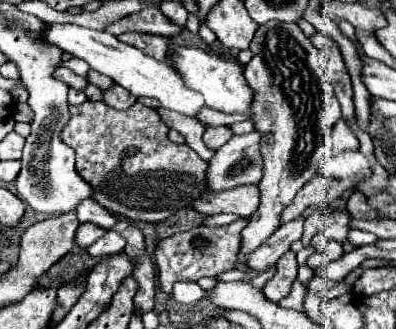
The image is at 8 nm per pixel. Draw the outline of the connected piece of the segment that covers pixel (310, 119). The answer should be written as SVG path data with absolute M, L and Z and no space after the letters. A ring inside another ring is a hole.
M265 22L257 28L255 38L251 42L253 58L249 64L245 64L245 78L253 86L253 90L261 96L259 106L255 106L255 130L261 134L261 156L263 156L263 178L257 184L261 190L261 206L257 212L249 218L247 226L241 232L241 250L237 264L247 264L247 258L251 252L259 248L277 228L279 228L279 214L283 208L295 198L297 190L311 180L311 176L317 174L319 162L321 162L321 146L325 132L329 128L329 134L335 126L335 122L341 116L339 102L333 94L333 88L325 76L325 64L327 64L327 52L321 52L313 46L313 42L301 32L301 28L295 22ZM263 106L267 106L267 114L263 114Z

